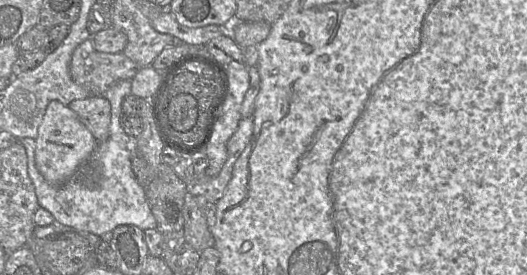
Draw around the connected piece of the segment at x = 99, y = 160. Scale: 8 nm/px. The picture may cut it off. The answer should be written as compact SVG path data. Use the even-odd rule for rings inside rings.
M131 80L117 81L102 95L111 107L109 137L105 142L98 142L93 152L77 167L73 175L61 186L49 184L35 166L35 140L21 138L19 143L25 148L27 155L27 172L33 184L39 207L47 210L54 218L55 223L75 230L96 235L108 241L109 234L120 225L133 225L140 230L156 229L156 220L147 204L144 191L136 181L131 168L132 141L121 127L122 102L131 94Z

